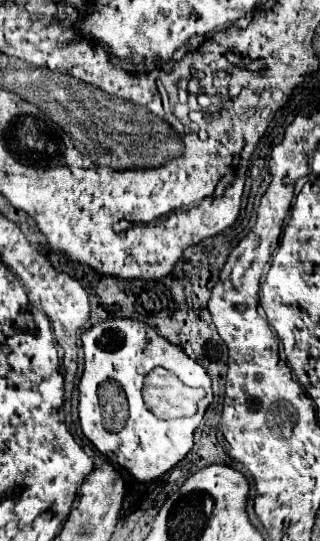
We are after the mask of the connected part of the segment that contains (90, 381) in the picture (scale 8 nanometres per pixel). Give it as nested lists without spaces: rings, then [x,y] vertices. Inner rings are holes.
[[[108,318],[102,320],[98,324],[94,324],[92,328],[82,332],[82,346],[84,346],[84,374],[80,380],[80,426],[82,432],[86,434],[86,438],[114,464],[120,464],[122,468],[126,468],[136,480],[140,482],[150,482],[160,478],[162,474],[166,474],[174,464],[178,464],[192,448],[192,434],[198,428],[206,408],[213,401],[212,380],[206,374],[206,370],[194,362],[178,344],[172,344],[170,340],[162,338],[156,328],[152,328],[150,324],[144,324],[140,320],[134,318]],[[156,368],[168,368],[170,372],[176,372],[176,378],[180,382],[184,382],[190,388],[198,388],[204,390],[204,397],[200,404],[200,412],[196,416],[188,416],[188,418],[174,418],[174,420],[160,420],[156,416],[152,416],[152,412],[148,412],[148,408],[144,406],[144,400],[140,396],[140,388],[144,384],[144,376]]]

